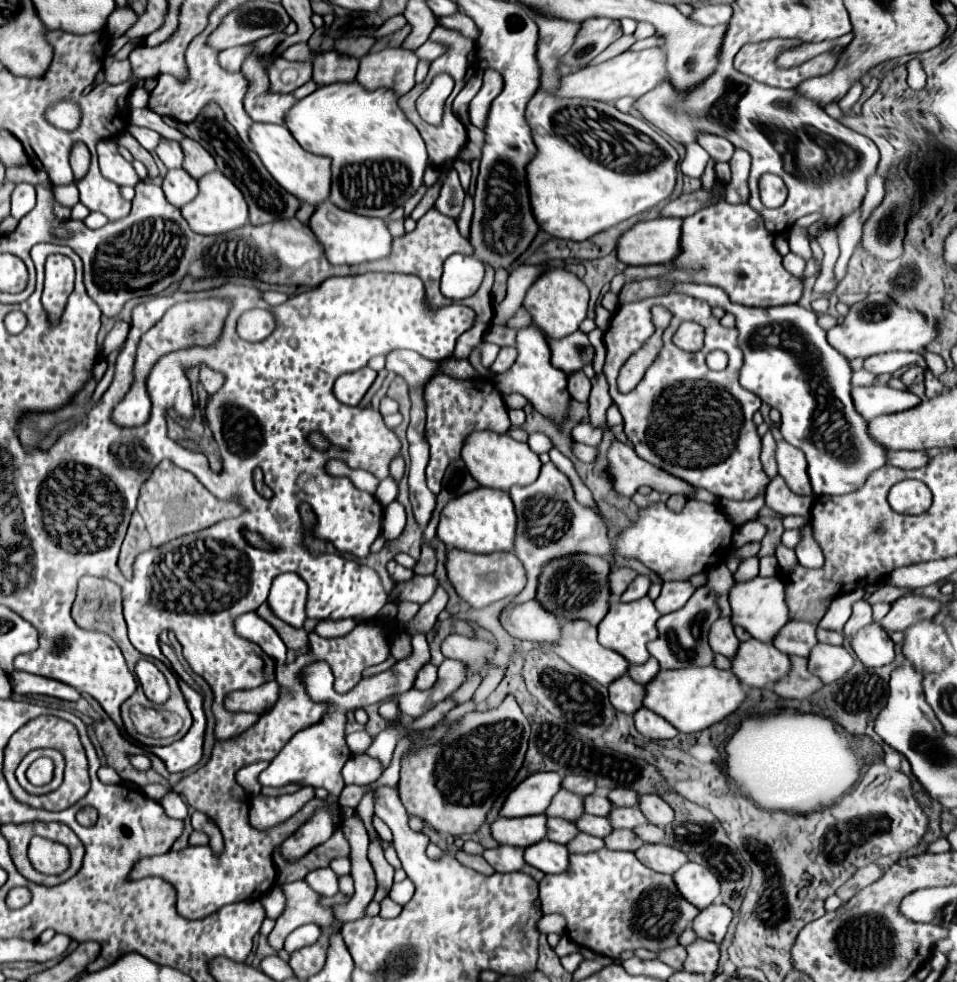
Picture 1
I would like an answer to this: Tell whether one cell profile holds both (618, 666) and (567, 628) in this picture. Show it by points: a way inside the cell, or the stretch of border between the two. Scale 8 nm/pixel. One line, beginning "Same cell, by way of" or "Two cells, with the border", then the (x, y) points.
Same cell, by way of (592, 648)

